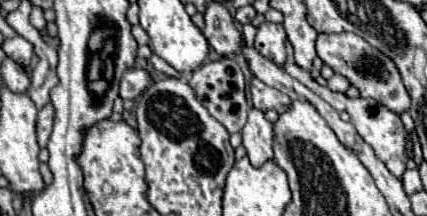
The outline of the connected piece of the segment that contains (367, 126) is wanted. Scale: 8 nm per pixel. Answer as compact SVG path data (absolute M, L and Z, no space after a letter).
M286 60L280 68L284 68L290 76L294 76L296 80L300 80L304 86L308 86L314 94L318 94L322 100L326 100L326 102L328 102L332 108L336 108L338 112L346 110L346 112L352 116L352 124L356 126L358 134L364 138L366 144L370 144L370 146L374 148L376 158L378 158L396 178L402 180L402 174L404 174L404 170L406 170L406 162L408 162L408 156L406 156L406 136L408 136L408 132L406 132L406 128L404 128L404 132L402 132L402 120L400 120L400 116L398 116L396 112L388 110L384 104L376 102L374 98L360 98L360 96L358 96L358 98L348 98L346 94L332 92L330 88L320 86L320 84L312 78L310 70L300 68L300 66L298 66L296 62L292 62L292 60Z

